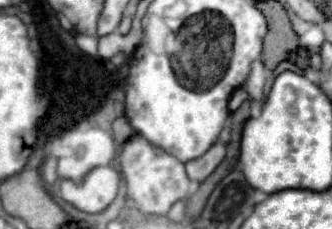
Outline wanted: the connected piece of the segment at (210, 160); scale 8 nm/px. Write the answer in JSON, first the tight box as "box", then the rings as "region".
{"box":[185,141,227,181],"region":[[[217,141],[217,143],[213,143],[213,147],[211,147],[201,159],[189,161],[189,163],[185,165],[189,179],[191,179],[191,181],[205,181],[205,179],[213,173],[213,169],[223,161],[225,151],[227,151],[225,143]]]}

